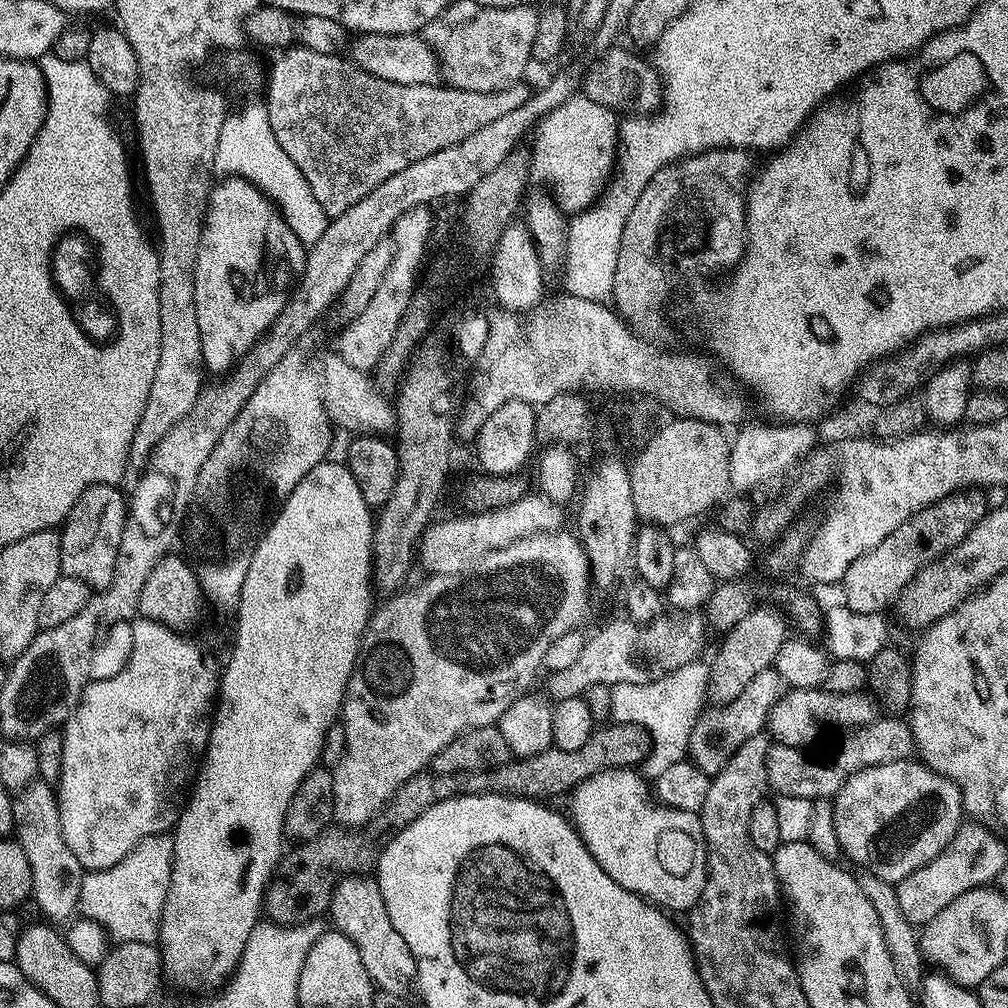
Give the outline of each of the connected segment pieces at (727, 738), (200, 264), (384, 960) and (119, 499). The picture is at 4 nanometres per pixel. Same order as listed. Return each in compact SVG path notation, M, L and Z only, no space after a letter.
M771 667L762 670L762 674L757 674L755 678L750 678L746 690L742 690L742 694L738 694L738 698L734 698L729 704L712 706L702 711L690 735L687 759L709 778L717 776L726 766L726 762L730 762L730 758L738 754L738 746L742 746L742 742L747 742L754 738L754 734L765 731L774 704L782 699L785 691L782 674Z
M241 176L221 179L208 194L204 228L198 242L198 262L194 266L194 310L198 314L198 338L202 338L202 358L209 373L227 374L260 341L275 322L304 270L305 245L290 230L279 208L260 189Z
M357 874L355 876L345 876L336 884L336 889L332 892L332 901L328 907L328 912L334 923L335 931L341 932L354 946L358 946L358 954L362 958L362 966L366 966L366 974L370 974L373 985L381 992L390 994L405 995L413 983L416 974L416 959L414 954L410 954L410 946L406 946L406 938L394 930L394 922L390 922L390 914L386 911L386 902L382 902L382 890L378 886L375 878L368 874Z
M95 484L80 495L78 502L70 510L68 519L59 529L60 533L60 570L63 575L78 578L78 582L86 582L89 590L108 588L114 578L114 564L118 562L118 546L122 543L124 520L128 516L126 496L115 484Z

